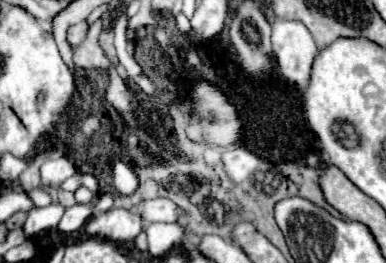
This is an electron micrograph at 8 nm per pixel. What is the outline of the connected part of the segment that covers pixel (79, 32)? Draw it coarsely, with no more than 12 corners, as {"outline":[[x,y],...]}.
{"outline":[[84,22],[70,28],[68,42],[72,46],[84,40],[88,26]]}

